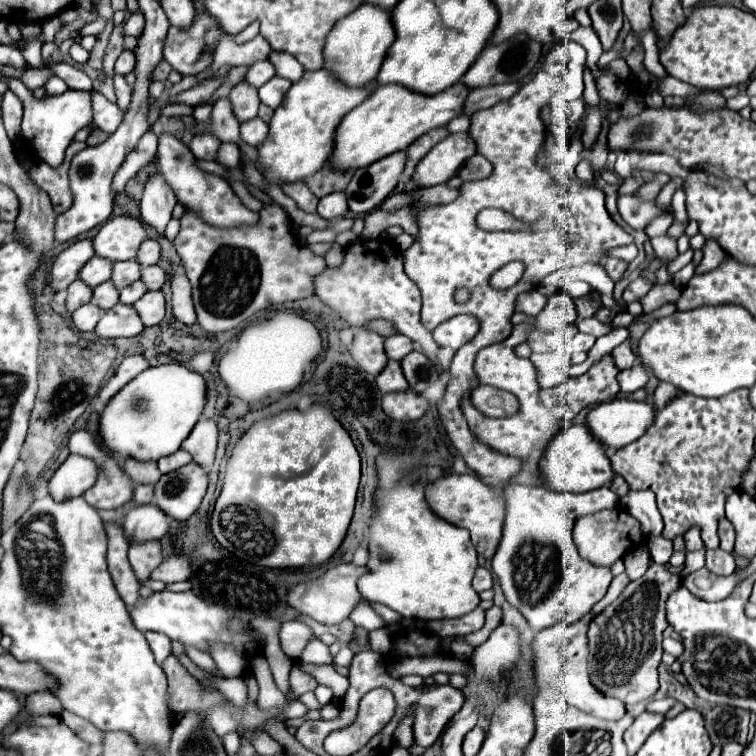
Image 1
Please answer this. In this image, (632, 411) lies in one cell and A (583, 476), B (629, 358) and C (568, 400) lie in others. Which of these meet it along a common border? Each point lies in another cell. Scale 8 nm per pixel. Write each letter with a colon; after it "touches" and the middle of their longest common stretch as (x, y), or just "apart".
A: touches (596, 437)
B: apart
C: touches (605, 401)

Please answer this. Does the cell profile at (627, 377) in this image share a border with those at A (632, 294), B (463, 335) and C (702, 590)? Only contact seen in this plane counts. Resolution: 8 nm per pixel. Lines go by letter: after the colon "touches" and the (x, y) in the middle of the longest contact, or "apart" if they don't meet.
A: apart
B: apart
C: apart

